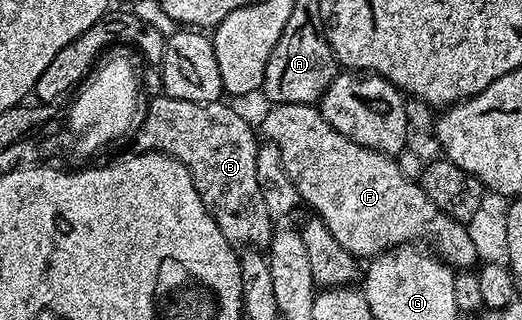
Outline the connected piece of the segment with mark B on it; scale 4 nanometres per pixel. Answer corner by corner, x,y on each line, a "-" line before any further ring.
154,96
135,136
135,149
179,160
189,169
194,188
227,240
237,247
265,249
275,232
275,221
265,206
257,180
259,137
248,121
226,102
181,101

